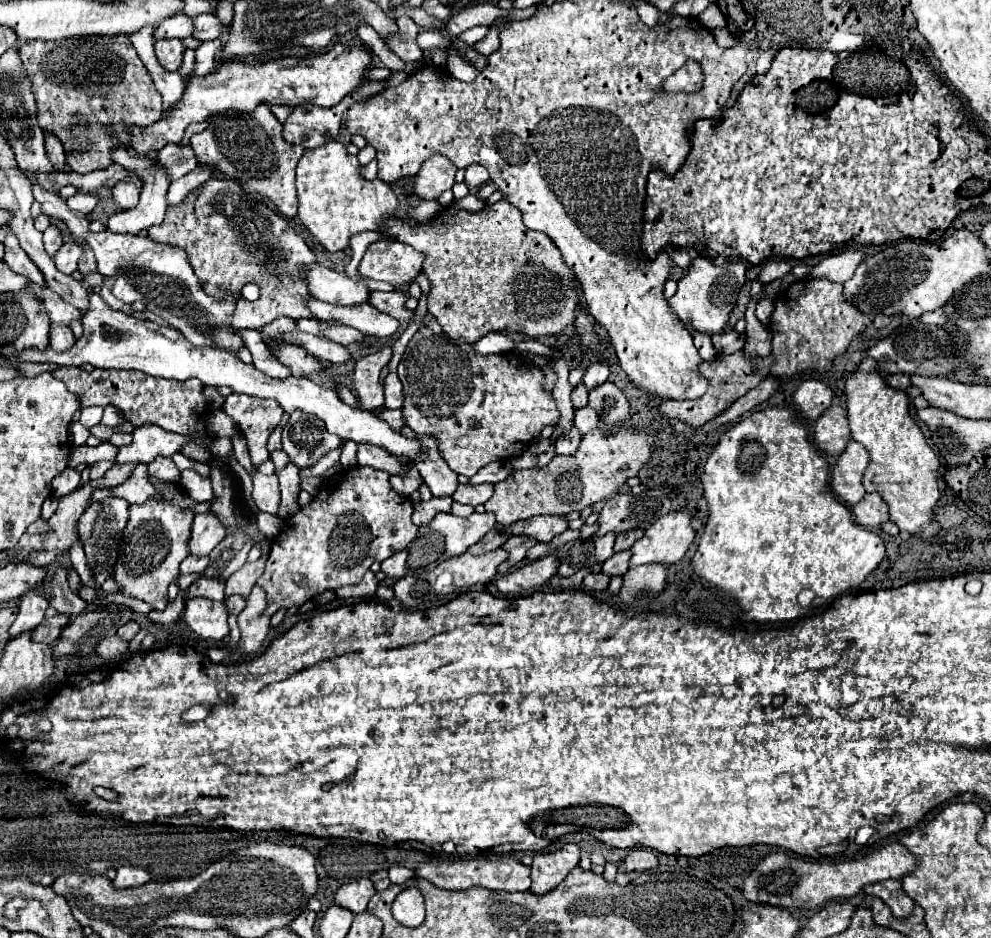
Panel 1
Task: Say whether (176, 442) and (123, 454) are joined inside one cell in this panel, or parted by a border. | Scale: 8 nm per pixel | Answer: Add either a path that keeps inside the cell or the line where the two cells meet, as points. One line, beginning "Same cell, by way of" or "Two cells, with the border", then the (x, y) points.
Same cell, by way of (165, 446)

